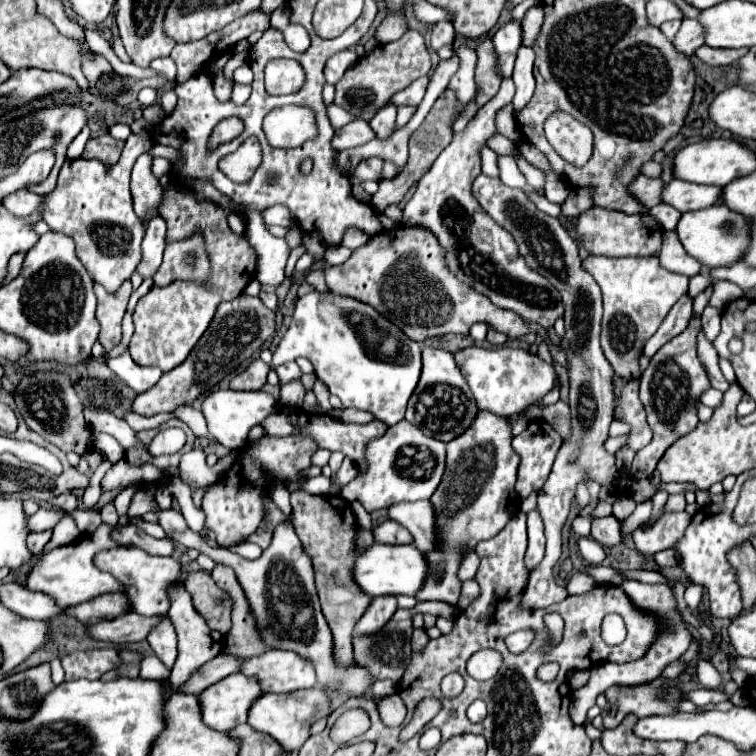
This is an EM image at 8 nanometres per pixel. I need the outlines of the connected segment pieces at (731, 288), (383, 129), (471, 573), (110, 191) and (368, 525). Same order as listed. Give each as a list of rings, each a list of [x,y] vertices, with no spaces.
[[[720,280],[716,282],[714,286],[714,294],[710,298],[710,306],[716,306],[716,308],[724,308],[730,300],[738,298],[738,296],[744,296],[744,292],[732,284],[732,282],[726,282],[726,280]]]
[[[386,102],[370,120],[370,126],[378,132],[378,138],[386,138],[394,132],[394,120],[396,120],[396,104]]]
[[[466,548],[464,556],[462,556],[462,562],[460,562],[460,570],[458,570],[458,578],[464,582],[464,580],[470,580],[476,576],[478,572],[478,566],[480,566],[480,558],[476,554],[474,548]]]
[[[132,134],[126,140],[118,164],[112,168],[106,168],[100,160],[66,160],[58,176],[58,186],[52,194],[42,196],[30,190],[22,190],[10,194],[4,200],[4,208],[20,218],[40,210],[42,220],[50,226],[52,232],[66,234],[76,242],[76,254],[88,268],[94,282],[102,284],[108,292],[114,292],[134,274],[134,268],[140,260],[140,244],[146,234],[144,222],[134,214],[130,192],[130,172],[142,152],[146,152],[146,140]]]
[[[352,502],[352,508],[354,508],[354,516],[356,516],[356,520],[358,520],[358,526],[364,528],[364,530],[368,530],[368,532],[372,532],[372,530],[374,530],[372,518],[370,518],[370,514],[362,508],[362,504]]]

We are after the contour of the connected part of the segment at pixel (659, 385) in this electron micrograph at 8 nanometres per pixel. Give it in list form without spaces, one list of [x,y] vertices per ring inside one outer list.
[[[692,316],[688,328],[680,336],[674,336],[652,356],[646,368],[646,376],[642,374],[640,378],[640,400],[646,408],[648,426],[652,428],[654,436],[652,442],[646,448],[642,448],[634,458],[634,464],[630,468],[630,474],[634,478],[650,476],[660,456],[670,448],[670,444],[674,444],[680,436],[686,436],[698,426],[696,404],[700,402],[702,392],[712,388],[708,372],[698,358],[698,340],[696,340],[698,332],[700,332],[700,316]]]

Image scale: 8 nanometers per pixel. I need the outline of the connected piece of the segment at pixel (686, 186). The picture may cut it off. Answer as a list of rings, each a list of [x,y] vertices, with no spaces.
[[[672,180],[662,192],[664,204],[678,208],[680,212],[702,210],[722,202],[722,186],[702,186],[684,180]]]

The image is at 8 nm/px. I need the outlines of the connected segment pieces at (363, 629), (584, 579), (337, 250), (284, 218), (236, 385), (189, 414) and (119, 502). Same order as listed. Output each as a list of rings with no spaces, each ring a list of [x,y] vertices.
[[[378,596],[372,600],[370,608],[366,610],[366,614],[362,616],[362,620],[358,620],[354,634],[356,636],[368,636],[368,634],[376,634],[378,630],[382,630],[388,620],[394,616],[396,612],[396,598],[392,596]]]
[[[580,572],[572,574],[568,578],[568,582],[566,582],[568,594],[586,594],[586,592],[594,590],[594,586],[596,586],[594,578],[592,576],[586,576],[586,574],[580,574]]]
[[[328,246],[324,255],[324,262],[328,266],[340,265],[346,262],[352,251],[344,246]]]
[[[272,206],[272,208],[264,210],[264,212],[262,212],[262,218],[264,218],[264,222],[268,222],[268,224],[292,226],[292,216],[290,216],[290,212],[288,212],[286,208],[282,208],[282,206]]]
[[[254,360],[242,374],[238,374],[232,382],[232,390],[260,390],[266,384],[266,374],[270,372],[270,366],[262,360]]]
[[[182,406],[182,408],[178,408],[174,414],[176,414],[176,418],[180,418],[182,422],[186,422],[186,424],[190,426],[190,430],[194,432],[194,436],[206,438],[206,440],[210,442],[210,446],[216,446],[216,444],[218,444],[218,440],[208,432],[206,420],[204,420],[204,416],[202,416],[200,410],[196,410],[196,408],[192,408],[192,406]]]
[[[127,487],[125,489],[129,490],[122,490],[114,499],[114,506],[116,508],[117,513],[121,515],[126,515],[129,505],[131,503],[131,499],[133,495],[136,493],[135,490],[131,490],[133,488]]]

